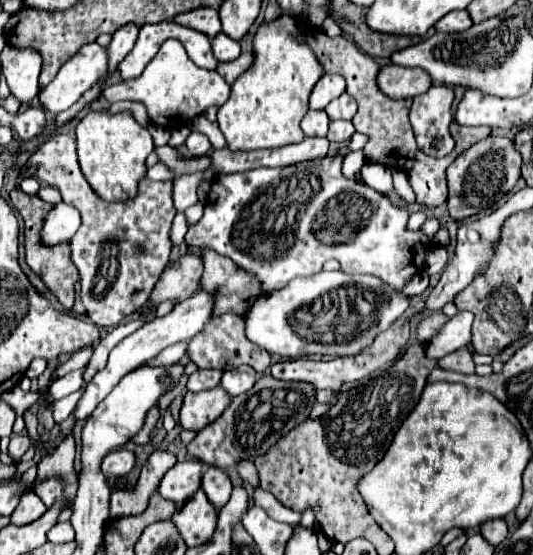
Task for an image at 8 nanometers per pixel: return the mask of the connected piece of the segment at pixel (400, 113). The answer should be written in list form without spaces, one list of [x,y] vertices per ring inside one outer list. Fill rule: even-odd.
[[[303,25],[303,35],[299,37],[301,43],[307,43],[311,47],[311,51],[317,55],[317,61],[321,63],[325,73],[337,73],[341,77],[345,77],[347,81],[347,93],[351,97],[355,97],[359,111],[353,117],[353,125],[359,133],[365,133],[369,137],[367,145],[363,147],[363,155],[365,155],[365,163],[381,163],[385,167],[397,167],[401,171],[407,173],[407,179],[417,195],[417,203],[421,207],[439,207],[447,201],[447,183],[445,183],[445,169],[471,145],[475,145],[479,139],[485,139],[487,135],[491,135],[493,129],[488,126],[480,127],[461,127],[455,121],[451,123],[449,131],[455,139],[455,147],[447,157],[435,159],[425,155],[413,137],[413,129],[409,125],[409,105],[411,99],[403,99],[403,101],[395,101],[387,95],[383,95],[375,83],[375,77],[379,73],[379,65],[373,61],[373,57],[369,57],[367,53],[363,53],[355,41],[347,39],[347,37],[327,37],[321,29],[315,29],[311,25]]]

